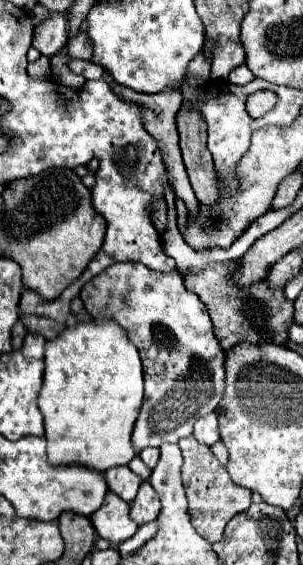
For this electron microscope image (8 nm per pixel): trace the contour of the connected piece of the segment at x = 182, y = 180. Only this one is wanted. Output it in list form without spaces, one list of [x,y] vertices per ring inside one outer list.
[[[113,84],[111,86],[113,92],[123,98],[125,102],[133,102],[137,106],[141,106],[141,112],[145,114],[143,116],[143,124],[145,124],[145,130],[157,140],[159,144],[159,150],[161,150],[161,156],[163,156],[163,162],[167,166],[167,174],[169,174],[169,182],[173,186],[173,192],[177,194],[177,198],[181,198],[185,204],[187,204],[189,218],[195,218],[199,212],[199,202],[195,194],[193,194],[193,188],[189,184],[189,178],[187,178],[187,172],[185,172],[185,166],[183,166],[183,160],[181,160],[181,150],[179,150],[179,136],[177,136],[177,128],[175,128],[175,116],[179,112],[179,106],[183,102],[183,96],[179,90],[165,90],[161,94],[153,94],[153,96],[147,96],[147,94],[139,94],[131,88],[125,88],[125,86],[119,86],[119,84]]]

